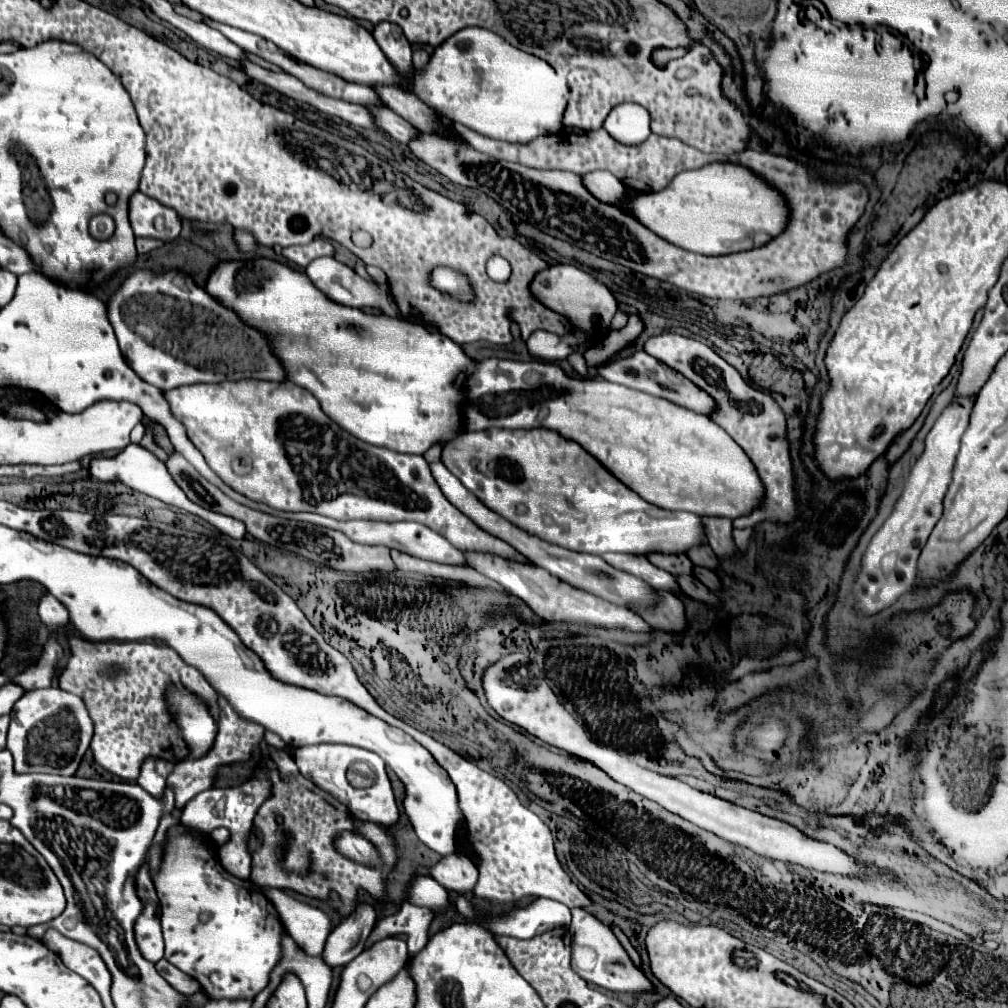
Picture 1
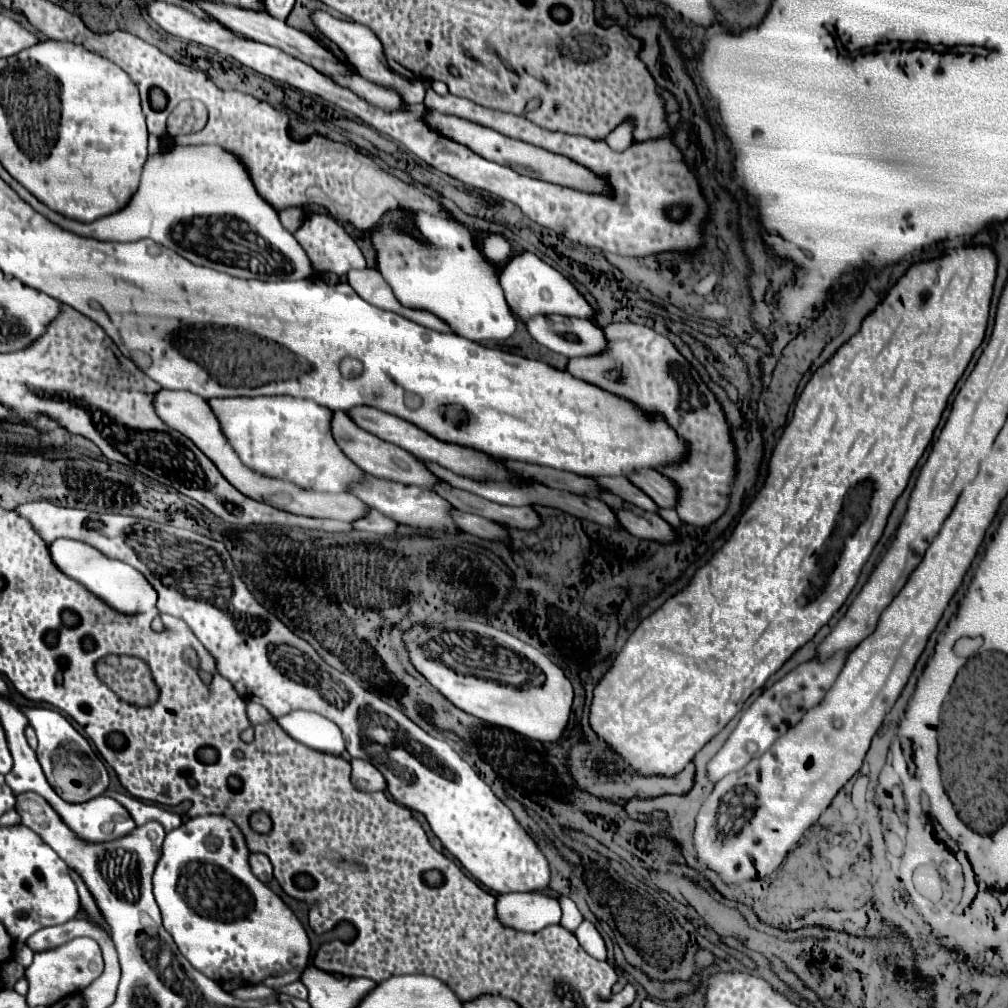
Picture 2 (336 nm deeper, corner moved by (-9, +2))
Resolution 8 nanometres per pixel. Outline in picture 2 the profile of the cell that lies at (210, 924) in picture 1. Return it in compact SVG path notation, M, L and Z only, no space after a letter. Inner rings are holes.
M214 815L188 819L164 839L162 857L154 871L154 897L162 911L166 931L194 969L220 985L232 979L242 979L246 985L280 989L302 977L308 967L310 939L286 903L252 875L248 853L240 829L230 819Z

